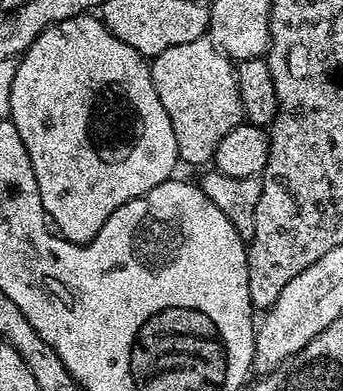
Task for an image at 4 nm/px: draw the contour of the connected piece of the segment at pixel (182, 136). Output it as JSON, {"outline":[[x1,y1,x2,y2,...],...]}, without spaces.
{"outline":[[208,36,197,38,188,44,176,44,176,48,164,48,150,62,152,84,168,120,172,120,172,132,176,132,176,148,179,159,190,166,202,166,213,163,216,148,232,128,243,125,244,111,240,100,240,88,236,66,231,59,219,50,217,44]]}

